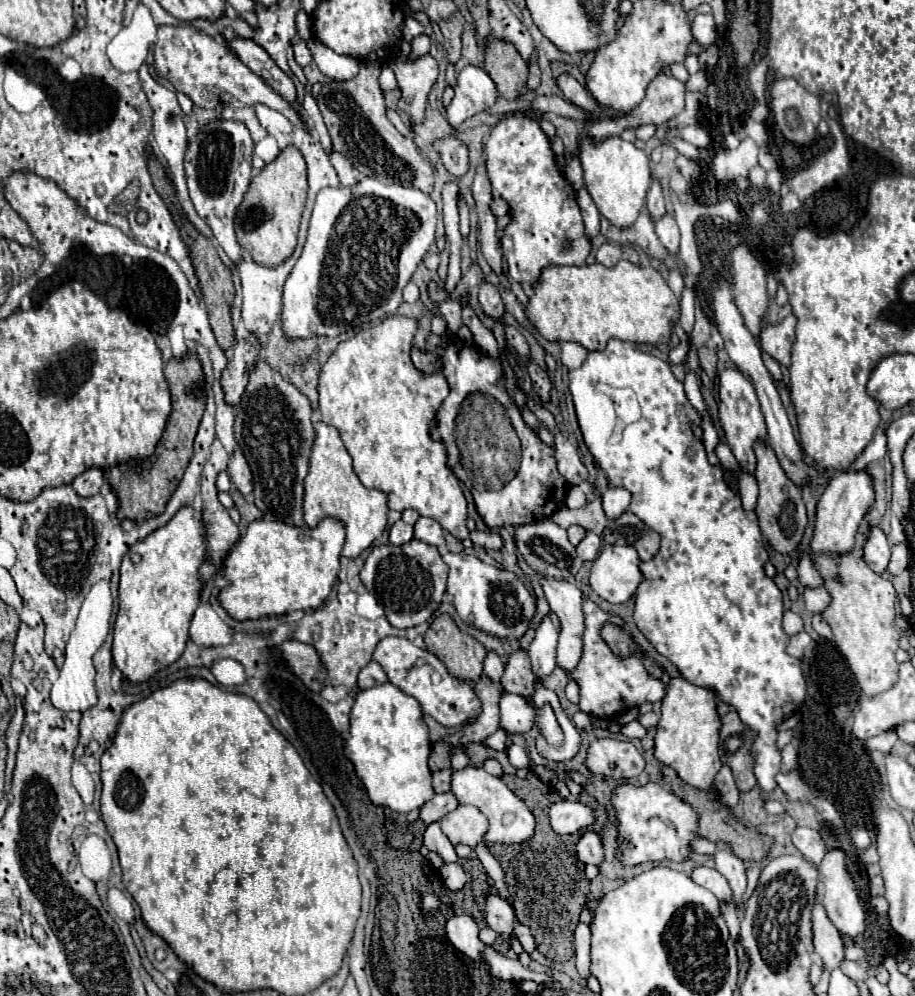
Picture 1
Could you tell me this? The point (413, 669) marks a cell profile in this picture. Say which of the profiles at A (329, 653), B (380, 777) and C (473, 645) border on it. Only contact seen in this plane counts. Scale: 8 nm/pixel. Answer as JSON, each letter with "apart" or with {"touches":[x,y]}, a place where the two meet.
{"A":{"touches":[385,637]},"B":{"touches":[408,695]},"C":{"touches":[446,666]}}

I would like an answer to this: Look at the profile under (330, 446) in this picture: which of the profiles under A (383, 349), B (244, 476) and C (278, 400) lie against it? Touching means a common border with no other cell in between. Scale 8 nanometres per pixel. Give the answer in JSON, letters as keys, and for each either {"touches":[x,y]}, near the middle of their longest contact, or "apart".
{"A":{"touches":[352,462]},"B":"apart","C":{"touches":[307,471]}}

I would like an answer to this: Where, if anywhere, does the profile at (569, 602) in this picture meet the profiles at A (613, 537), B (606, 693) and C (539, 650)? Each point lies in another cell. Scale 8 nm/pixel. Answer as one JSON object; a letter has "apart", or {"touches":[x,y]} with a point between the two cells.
{"A":"apart","B":{"touches":[582,634]},"C":{"touches":[556,646]}}

